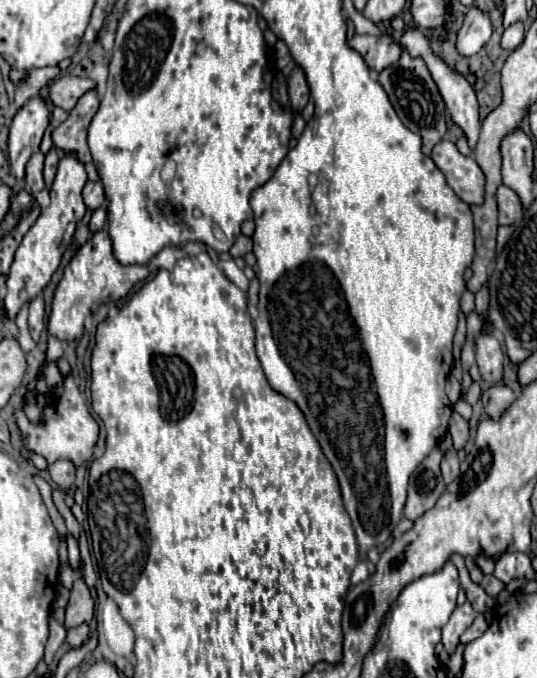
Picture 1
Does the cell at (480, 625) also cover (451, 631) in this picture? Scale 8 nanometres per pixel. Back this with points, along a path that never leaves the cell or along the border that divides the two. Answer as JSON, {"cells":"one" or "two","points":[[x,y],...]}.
{"cells":"two","points":[[460,642],[460,637],[467,631],[467,628],[469,628],[469,626],[471,626],[471,624],[475,621],[475,618],[478,616],[478,613]]}

